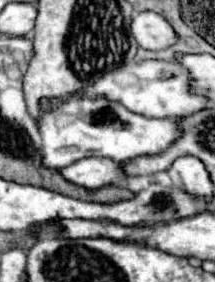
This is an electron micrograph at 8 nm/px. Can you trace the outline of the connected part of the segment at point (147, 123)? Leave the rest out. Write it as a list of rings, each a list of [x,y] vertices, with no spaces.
[[[72,98],[54,110],[46,112],[38,122],[40,144],[36,146],[42,154],[42,162],[48,168],[62,170],[82,158],[104,156],[114,160],[132,160],[138,156],[164,154],[182,134],[180,122],[174,120],[150,120],[142,114],[130,112],[120,102],[106,98]]]

